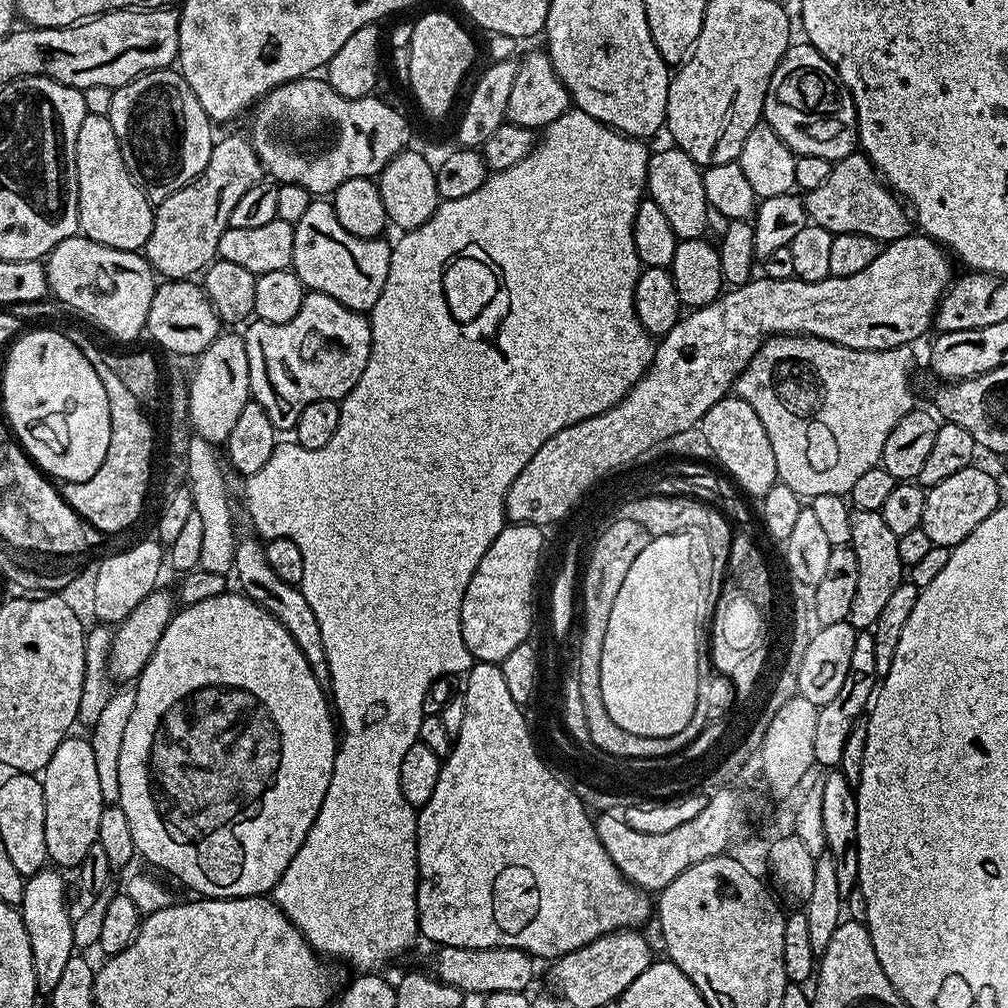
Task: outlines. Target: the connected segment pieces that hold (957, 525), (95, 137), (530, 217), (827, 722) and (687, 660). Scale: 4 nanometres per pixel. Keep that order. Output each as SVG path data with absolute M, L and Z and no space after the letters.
M973 466L958 470L958 474L950 474L950 478L927 489L926 510L922 510L920 526L926 530L933 546L951 550L961 544L982 521L990 518L990 514L1000 505L996 476Z
M88 115L82 118L82 127L78 129L78 142L76 143L76 173L78 174L79 231L87 239L98 242L102 246L110 246L114 250L140 252L146 238L150 238L154 204L128 172L126 162L120 153L120 143L114 134L114 126L110 126L106 116Z
M569 110L563 112L558 118L554 118L554 122L550 122L543 128L539 133L538 143L530 154L526 154L526 158L522 158L522 162L510 166L510 170L491 173L488 179L482 182L482 186L478 186L478 190L474 190L474 194L466 194L466 198L440 200L433 210L432 216L424 224L405 231L401 235L401 240L397 244L395 242L391 245L390 274L386 274L386 286L382 286L382 294L378 294L378 302L374 302L370 313L370 343L366 370L362 370L362 378L358 378L355 386L340 401L338 430L334 430L334 438L330 438L330 442L326 442L326 446L322 446L322 450L306 450L295 442L289 442L285 448L283 445L284 464L273 462L264 467L262 473L264 496L252 496L248 500L248 520L252 523L253 529L251 528L251 531L257 537L263 538L265 541L274 538L290 538L290 542L294 542L298 546L298 550L302 550L302 582L298 586L306 594L306 602L310 602L310 606L318 618L318 626L322 629L322 646L326 646L326 662L330 666L330 682L332 683L330 700L334 705L335 715L338 717L339 731L342 733L338 740L330 786L326 790L326 798L322 798L318 818L314 822L314 826L310 826L310 834L306 834L306 842L302 842L298 854L294 854L294 858L290 858L290 866L286 866L282 878L270 893L271 899L275 900L276 905L286 914L286 918L290 918L290 922L304 935L308 945L321 957L333 956L336 960L349 960L354 967L360 968L356 970L372 970L375 969L372 968L375 964L384 964L387 960L402 955L415 942L416 932L418 936L421 931L420 923L416 917L416 884L420 880L416 865L416 818L418 812L410 802L406 802L400 789L402 758L406 758L406 750L410 750L410 746L417 744L420 739L420 727L422 726L422 718L425 716L422 710L422 698L426 698L426 690L430 690L430 686L435 680L455 677L455 672L467 673L474 663L470 650L466 650L466 642L462 642L462 630L460 629L462 598L466 594L466 586L470 586L470 578L474 578L474 570L478 570L478 562L482 562L482 554L486 554L486 550L490 550L490 542L494 542L494 538L498 538L498 534L506 526L504 514L506 494L514 482L514 478L518 478L518 474L522 474L522 466L526 466L526 462L530 462L530 458L534 458L538 449L563 428L574 426L586 418L597 416L614 407L652 365L656 344L653 337L649 336L648 331L642 326L642 322L638 322L636 307L634 306L634 286L640 277L642 265L634 250L634 234L632 233L634 214L638 212L638 206L646 196L648 158L650 155L648 146L643 140L636 140L632 136L624 136L612 128L607 128L602 122L590 118L590 114L579 110Z
M860 630L856 633L854 651L850 653L850 670L846 670L846 678L842 682L842 687L838 689L838 694L834 694L834 698L830 698L830 702L819 705L816 713L814 758L819 767L832 770L839 765L842 749L846 746L846 738L850 738L850 730L865 715L877 688L878 658L874 658L874 638L871 631Z
M682 532L654 536L649 539L646 550L630 562L630 570L622 582L622 590L618 590L618 598L614 598L614 610L610 610L610 626L606 626L606 642L602 646L602 666L600 667L600 685L602 686L602 702L606 706L606 714L622 726L622 730L630 730L630 734L643 736L646 740L666 738L670 734L678 734L690 722L690 714L694 714L694 706L698 702L698 658L702 655L700 648L700 576L696 573L696 564L692 561L692 544L689 537Z

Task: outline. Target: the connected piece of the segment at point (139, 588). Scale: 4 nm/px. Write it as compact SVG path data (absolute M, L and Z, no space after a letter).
M154 538L142 540L128 550L118 552L106 559L102 558L95 585L96 619L102 624L119 624L130 613L138 602L157 589L158 578L166 562L163 545Z

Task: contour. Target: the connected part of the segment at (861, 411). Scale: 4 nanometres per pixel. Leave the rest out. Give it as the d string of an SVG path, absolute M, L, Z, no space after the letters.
M773 336L765 340L754 358L736 377L735 395L754 406L754 414L766 426L766 438L774 446L774 462L779 483L790 486L802 498L818 494L844 496L866 470L880 464L886 434L907 412L913 411L908 371L912 368L911 347L881 352L854 350L813 336Z

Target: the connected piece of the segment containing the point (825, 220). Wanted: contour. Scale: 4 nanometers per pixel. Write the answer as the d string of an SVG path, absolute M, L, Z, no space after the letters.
M853 154L835 161L830 178L826 178L818 190L804 196L804 205L809 221L833 234L866 234L870 238L891 242L900 240L910 232L910 216L905 205L878 175L872 161L863 154Z

